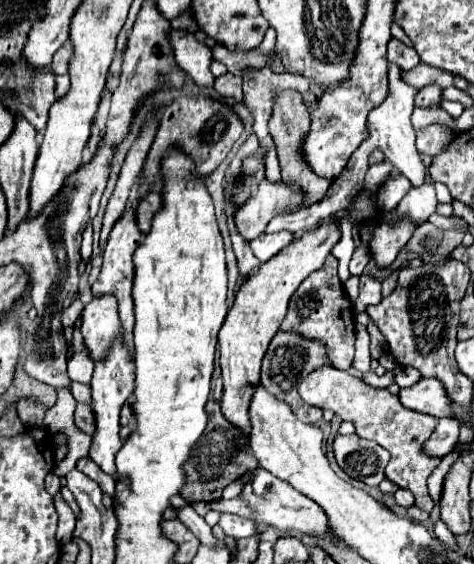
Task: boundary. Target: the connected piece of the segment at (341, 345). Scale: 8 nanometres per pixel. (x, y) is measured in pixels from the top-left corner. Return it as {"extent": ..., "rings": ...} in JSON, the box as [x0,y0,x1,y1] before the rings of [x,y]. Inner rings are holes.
{"extent":[282,255,356,369],"rings":[[[330,255],[324,267],[318,271],[318,277],[308,277],[288,305],[288,315],[282,323],[282,329],[294,329],[306,337],[314,337],[326,343],[328,357],[336,369],[348,369],[354,357],[354,339],[356,339],[356,321],[352,303],[338,279],[338,261]]]}

